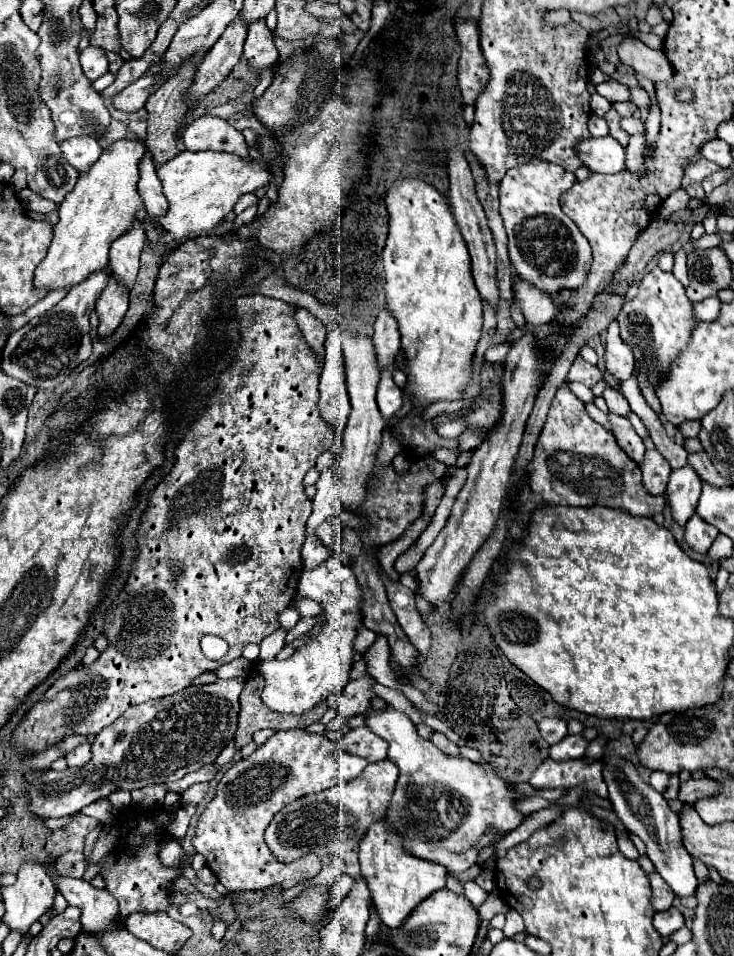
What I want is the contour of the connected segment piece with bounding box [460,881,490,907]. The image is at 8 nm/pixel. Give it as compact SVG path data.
M460 881L462 883L462 887L464 887L464 895L472 901L472 905L474 907L480 907L486 899L488 899L488 891L486 889L482 889L478 883L474 883L474 881Z

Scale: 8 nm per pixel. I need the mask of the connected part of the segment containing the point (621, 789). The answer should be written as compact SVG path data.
M608 753L602 757L602 777L610 791L610 801L614 805L616 815L622 819L626 829L634 835L638 835L646 845L646 855L654 863L656 871L662 875L662 879L672 887L678 897L688 897L696 891L698 879L692 869L692 857L686 853L682 845L682 833L680 833L680 821L678 815L670 809L668 801L660 791L656 791L652 785L646 785L638 773L638 767L632 761L622 759L616 753Z

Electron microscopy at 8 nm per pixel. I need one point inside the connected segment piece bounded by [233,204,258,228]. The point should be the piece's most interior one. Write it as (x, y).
(248, 215)

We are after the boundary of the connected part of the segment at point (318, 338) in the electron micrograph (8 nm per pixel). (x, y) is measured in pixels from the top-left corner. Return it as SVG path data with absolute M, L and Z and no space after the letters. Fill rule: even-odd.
M297 308L294 318L301 329L308 345L316 353L320 363L324 358L324 341L326 337L326 328L316 317L304 308Z

